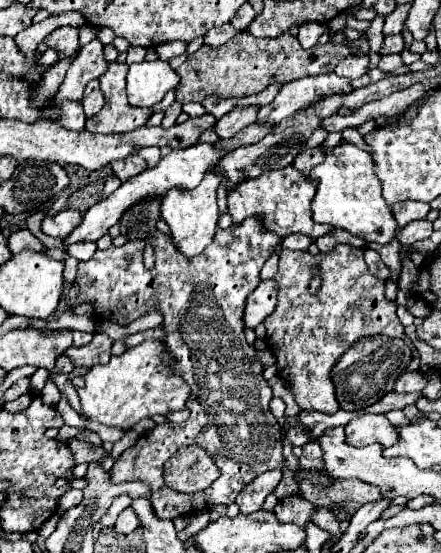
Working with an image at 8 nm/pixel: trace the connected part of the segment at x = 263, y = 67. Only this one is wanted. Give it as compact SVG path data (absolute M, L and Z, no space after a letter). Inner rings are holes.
M287 30L279 38L269 38L269 42L257 40L247 32L235 34L223 46L201 46L195 54L187 56L187 60L177 68L181 82L175 88L175 100L179 104L187 102L203 102L203 98L211 94L219 94L219 98L245 98L257 92L263 92L269 84L291 82L303 76L327 74L333 72L335 66L349 56L347 46L331 44L315 46L303 50L299 40ZM265 46L265 48L263 48Z

